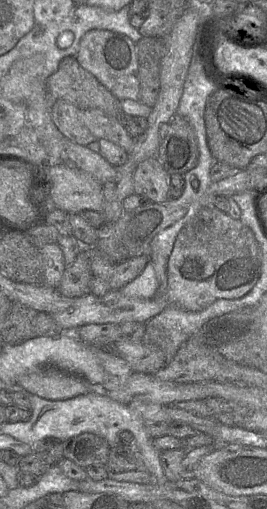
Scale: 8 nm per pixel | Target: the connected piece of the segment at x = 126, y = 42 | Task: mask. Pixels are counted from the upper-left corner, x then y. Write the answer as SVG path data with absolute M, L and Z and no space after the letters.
M109 30L88 31L80 40L75 58L82 68L91 73L117 99L139 101L136 43L129 37Z

